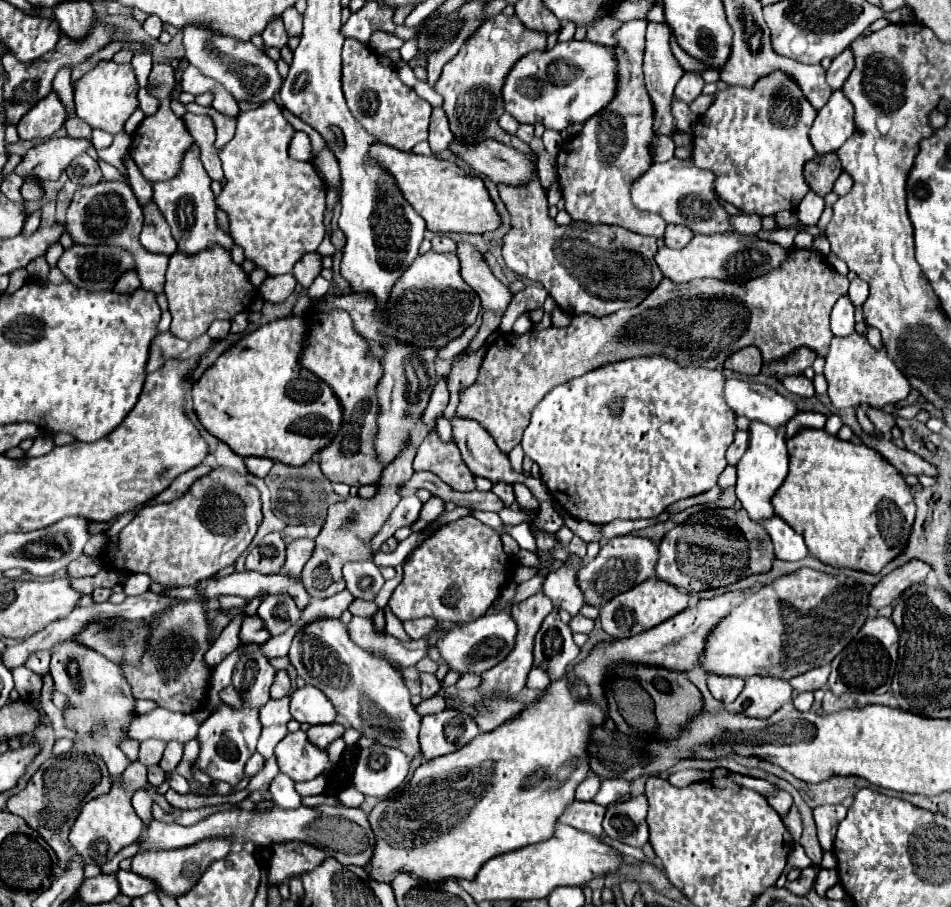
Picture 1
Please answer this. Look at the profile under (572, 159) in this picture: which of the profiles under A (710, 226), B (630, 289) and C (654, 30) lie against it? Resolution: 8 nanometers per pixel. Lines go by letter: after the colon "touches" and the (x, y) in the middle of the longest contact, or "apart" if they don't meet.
A: touches (638, 207)
B: touches (617, 225)
C: touches (644, 81)

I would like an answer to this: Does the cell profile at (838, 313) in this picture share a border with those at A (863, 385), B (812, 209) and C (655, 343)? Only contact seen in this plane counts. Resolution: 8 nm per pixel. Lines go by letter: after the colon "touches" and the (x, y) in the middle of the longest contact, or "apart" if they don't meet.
A: touches (844, 335)
B: apart
C: touches (830, 314)

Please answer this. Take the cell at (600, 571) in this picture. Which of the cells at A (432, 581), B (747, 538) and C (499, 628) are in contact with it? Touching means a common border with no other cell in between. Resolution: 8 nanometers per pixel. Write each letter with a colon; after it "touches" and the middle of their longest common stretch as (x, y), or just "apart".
A: apart
B: touches (658, 557)
C: apart

